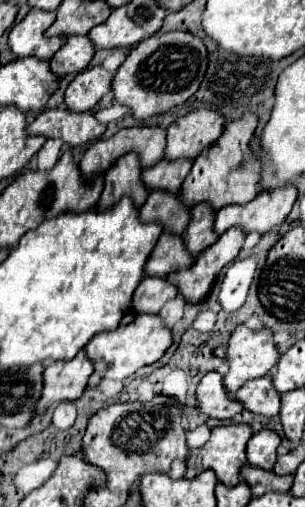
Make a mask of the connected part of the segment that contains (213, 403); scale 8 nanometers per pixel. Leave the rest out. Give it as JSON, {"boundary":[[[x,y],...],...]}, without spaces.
{"boundary":[[[217,370],[207,372],[197,386],[199,408],[207,418],[231,418],[243,410],[243,404],[235,404],[233,396],[223,388],[223,374]]]}

